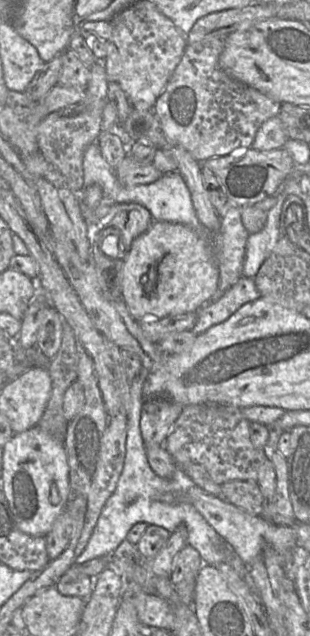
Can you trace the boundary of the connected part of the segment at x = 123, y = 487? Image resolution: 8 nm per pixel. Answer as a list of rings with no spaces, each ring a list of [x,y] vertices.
[[[121,351],[121,364],[126,379],[131,383],[130,412],[127,429],[126,455],[124,467],[117,486],[107,499],[98,518],[93,533],[75,564],[81,564],[95,558],[107,558],[124,540],[129,530],[136,523],[148,523],[175,532],[180,525],[185,525],[188,531],[187,545],[195,548],[205,564],[217,566],[224,562],[220,551],[220,536],[193,505],[186,502],[166,502],[165,495],[177,494],[195,486],[192,479],[178,466],[169,478],[159,477],[151,469],[145,443],[140,430],[140,419],[146,397],[143,394],[144,377],[148,369],[141,357],[134,351]]]

